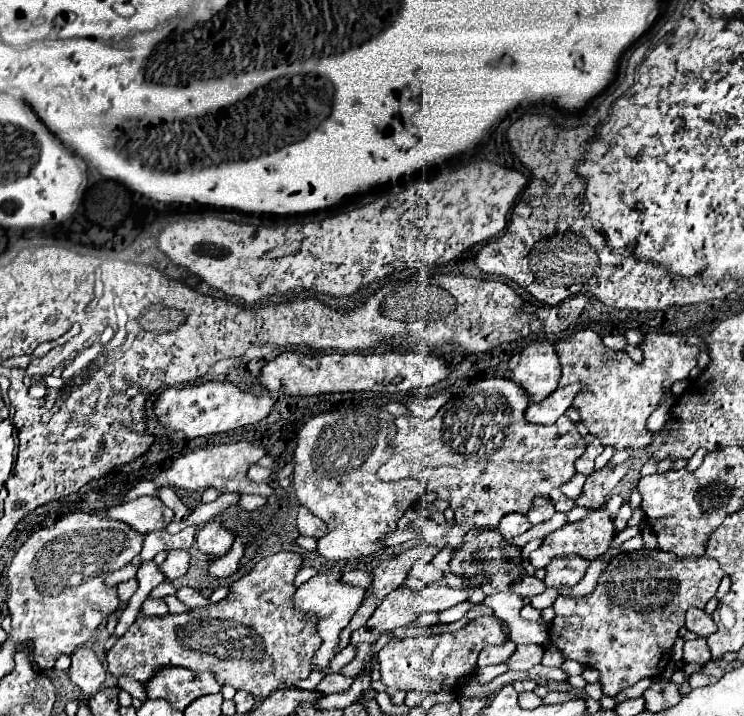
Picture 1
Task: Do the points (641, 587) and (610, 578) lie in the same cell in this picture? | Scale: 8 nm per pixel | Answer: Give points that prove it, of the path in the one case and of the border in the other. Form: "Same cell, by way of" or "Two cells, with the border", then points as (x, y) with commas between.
Same cell, by way of (626, 578)

